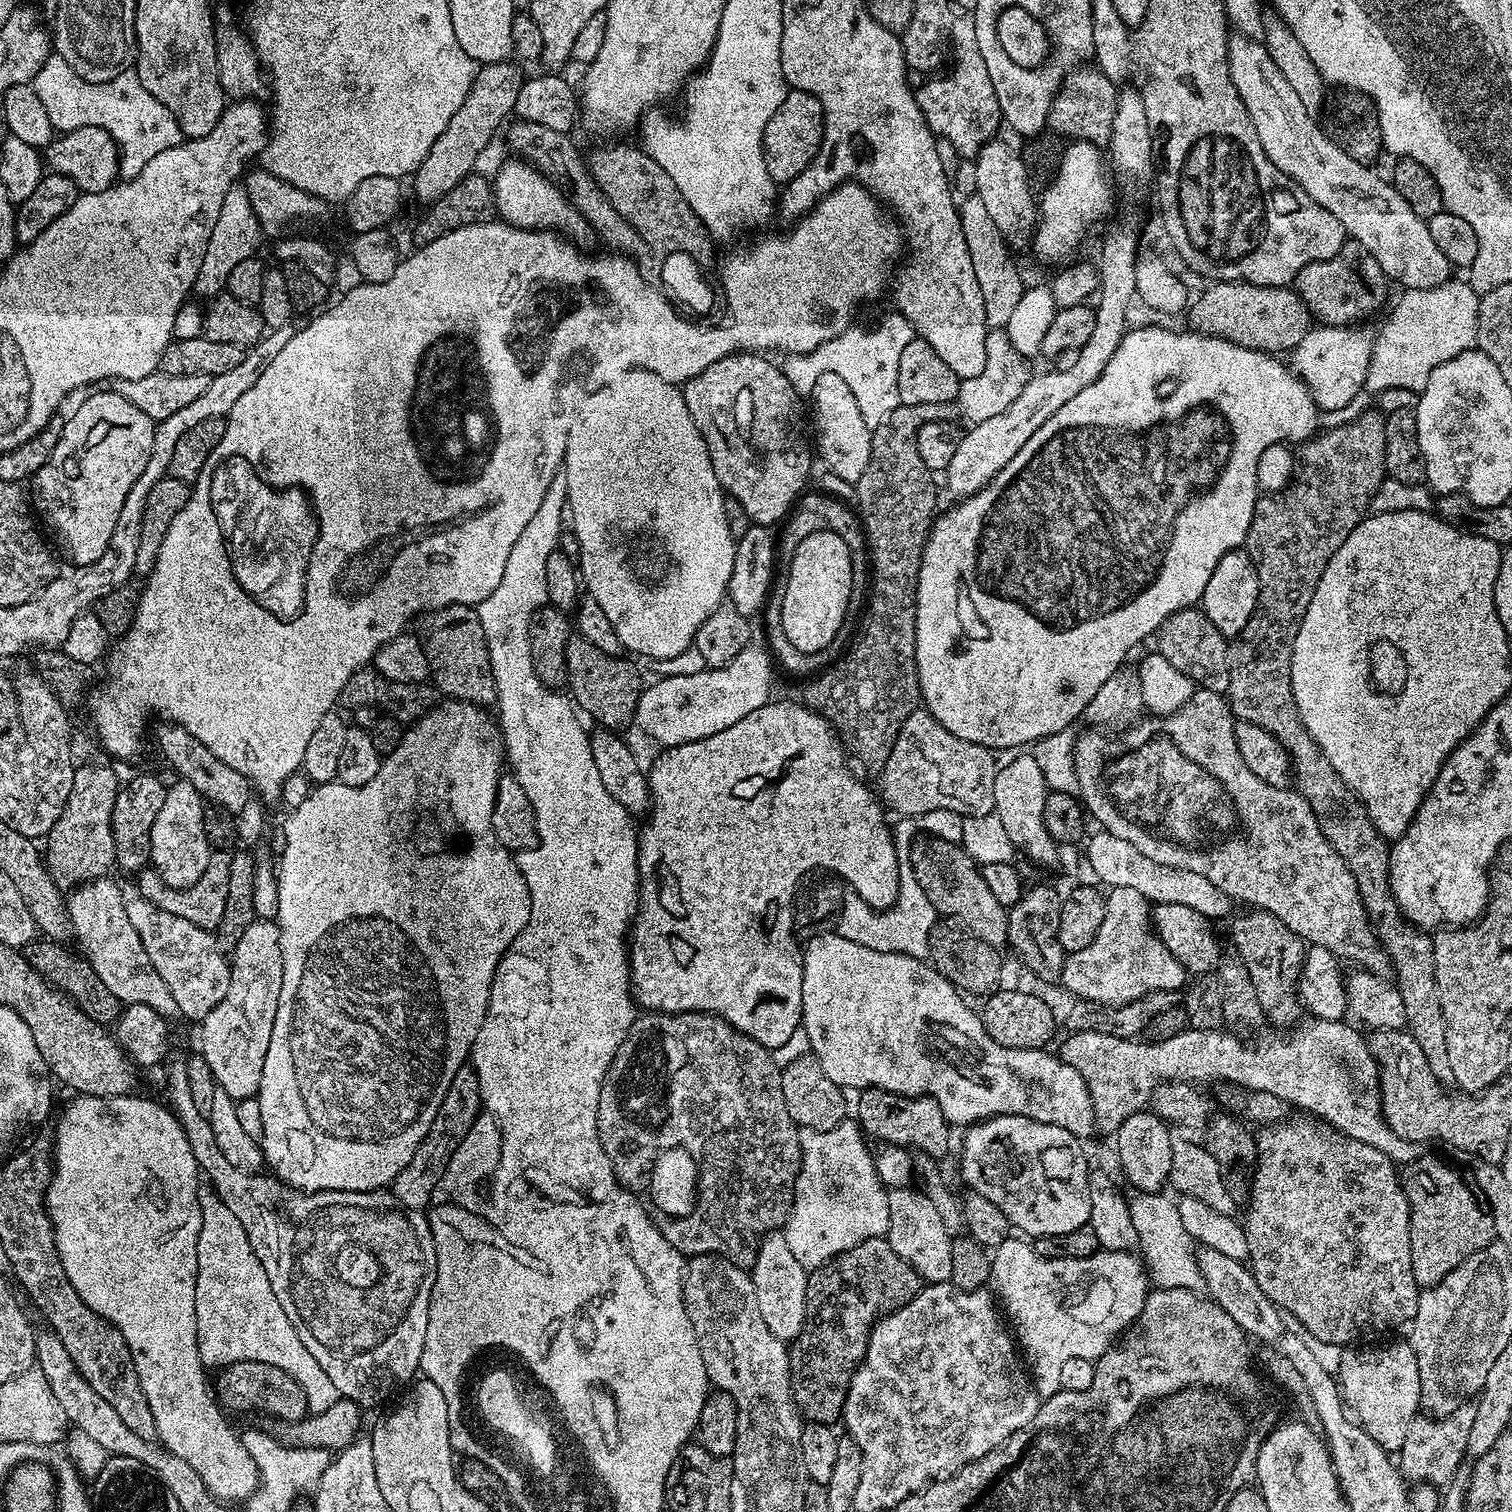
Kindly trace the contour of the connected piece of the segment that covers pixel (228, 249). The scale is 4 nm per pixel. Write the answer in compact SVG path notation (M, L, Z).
M233 185L223 199L218 221L214 224L213 233L210 234L202 266L199 267L198 277L195 278L193 295L202 300L219 295L227 287L231 270L234 270L239 262L244 262L246 258L254 256L259 251L257 248L267 230L262 217L254 214L254 210L251 209L250 198L247 197L243 185Z

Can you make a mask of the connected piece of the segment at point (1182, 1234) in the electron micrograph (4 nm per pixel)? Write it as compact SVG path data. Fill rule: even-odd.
M1138 1192L1129 1199L1130 1217L1149 1279L1156 1288L1188 1289L1191 1292L1203 1293L1207 1287L1197 1264L1195 1243L1186 1233L1175 1201L1163 1194Z

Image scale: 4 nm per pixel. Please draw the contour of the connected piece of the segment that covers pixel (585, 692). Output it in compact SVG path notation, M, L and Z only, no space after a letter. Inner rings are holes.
M573 634L566 642L566 684L567 687L572 687L571 699L581 713L589 712L600 723L597 725L608 730L624 730L620 728L631 725L636 719L636 707L642 691L640 672L630 661L624 659L623 655L602 654L598 646L586 642L586 638L578 634Z

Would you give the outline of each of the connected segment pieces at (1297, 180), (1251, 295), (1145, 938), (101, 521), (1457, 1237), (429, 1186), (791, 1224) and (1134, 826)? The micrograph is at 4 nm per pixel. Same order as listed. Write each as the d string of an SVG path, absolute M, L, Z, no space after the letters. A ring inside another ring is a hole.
M1232 34L1228 37L1228 65L1230 78L1234 82L1234 90L1242 98L1246 110L1250 114L1250 122L1254 122L1254 130L1258 134L1258 142L1262 142L1262 150L1266 150L1266 158L1278 166L1278 170L1289 177L1298 187L1306 192L1318 206L1330 210L1338 222L1342 222L1345 233L1351 239L1357 240L1382 266L1389 281L1396 280L1401 289L1433 288L1444 284L1453 275L1452 263L1438 250L1434 238L1430 235L1428 221L1418 218L1414 210L1410 210L1406 198L1398 194L1398 190L1387 179L1384 180L1365 161L1354 159L1345 152L1339 143L1335 144L1322 129L1316 125L1317 117L1302 106L1302 101L1286 78L1282 78L1282 70L1274 66L1268 49L1259 39L1243 34Z
M1222 280L1209 285L1197 300L1195 297L1191 301L1187 309L1187 327L1193 332L1217 336L1259 352L1288 354L1300 345L1309 328L1313 327L1312 313L1304 305L1299 292L1291 287L1254 286L1243 284L1240 280Z
M1118 886L1107 893L1102 926L1098 926L1094 942L1065 959L1062 984L1084 1000L1109 1004L1109 1009L1116 1010L1134 996L1142 998L1150 991L1183 989L1186 973L1174 954L1157 938L1150 923L1148 899L1138 894L1138 890Z
M85 395L84 401L79 401L75 407L80 411L80 416L69 415L64 421L64 429L58 438L58 446L54 446L54 454L50 454L50 458L46 462L46 466L42 466L42 470L38 470L36 475L30 481L30 496L34 501L35 511L40 511L39 519L44 519L43 527L56 535L55 547L65 552L73 561L73 565L93 564L98 562L98 558L102 558L102 550L106 550L110 546L110 534L114 534L114 525L118 522L118 514L122 514L122 502L126 502L126 494L130 494L130 486L134 486L134 482L138 482L138 474L142 474L142 470L146 470L146 462L150 462L150 450L154 446L154 430L157 421L151 420L149 424L100 424L100 408L96 408L96 400L91 395Z
M1425 1154L1412 1164L1403 1165L1402 1183L1412 1215L1410 1218L1410 1266L1414 1274L1414 1282L1421 1290L1433 1288L1438 1282L1442 1282L1442 1278L1446 1278L1446 1274L1450 1274L1454 1266L1466 1262L1470 1254L1478 1254L1478 1250L1490 1246L1496 1240L1492 1217L1488 1215L1477 1193L1470 1187L1469 1181L1461 1173L1460 1176L1450 1165L1435 1160L1431 1154Z
M465 1066L454 1074L454 1082L450 1082L450 1090L446 1090L446 1098L442 1106L438 1106L438 1114L434 1114L434 1122L430 1122L430 1130L422 1138L418 1150L414 1150L414 1158L396 1175L390 1185L390 1191L405 1208L427 1209L432 1203L432 1195L448 1165L448 1159L462 1142L462 1138L474 1126L477 1114L480 1113L480 1087L478 1078L471 1067Z
M845 1118L834 1130L815 1132L809 1128L800 1129L800 1145L802 1146L802 1166L796 1183L796 1193L792 1199L792 1211L788 1215L787 1223L782 1228L786 1242L794 1258L805 1270L815 1270L834 1259L838 1254L850 1250L850 1246L858 1246L858 1242L869 1240L876 1236L876 1228L887 1233L884 1225L884 1207L886 1218L890 1218L888 1193L885 1186L876 1186L878 1174L873 1153L868 1152L866 1137L860 1131L859 1123L855 1119Z
M1197 687L1192 693L1190 702L1186 702L1186 706L1182 706L1174 714L1162 717L1149 715L1147 719L1133 723L1129 727L1133 728L1121 736L1107 736L1106 733L1100 732L1104 730L1092 730L1096 732L1086 732L1075 739L1072 761L1076 764L1076 787L1087 815L1091 819L1093 816L1103 831L1130 842L1130 846L1135 846L1137 850L1142 850L1146 858L1154 858L1154 862L1162 862L1178 870L1194 870L1194 874L1202 874L1202 878L1214 882L1214 886L1218 886L1218 890L1222 890L1234 902L1242 900L1246 906L1274 914L1276 920L1281 920L1295 936L1299 936L1309 945L1326 946L1326 950L1330 950L1333 956L1344 962L1353 960L1361 969L1379 974L1387 973L1390 968L1388 953L1385 952L1384 945L1376 939L1376 934L1368 923L1368 912L1358 894L1358 882L1354 874L1350 874L1346 862L1342 862L1334 846L1326 842L1326 838L1320 833L1314 810L1310 810L1310 806L1302 799L1300 793L1291 787L1270 786L1262 782L1262 778L1257 778L1250 770L1250 766L1246 766L1238 750L1238 742L1234 738L1237 719L1232 715L1231 703L1221 693Z

